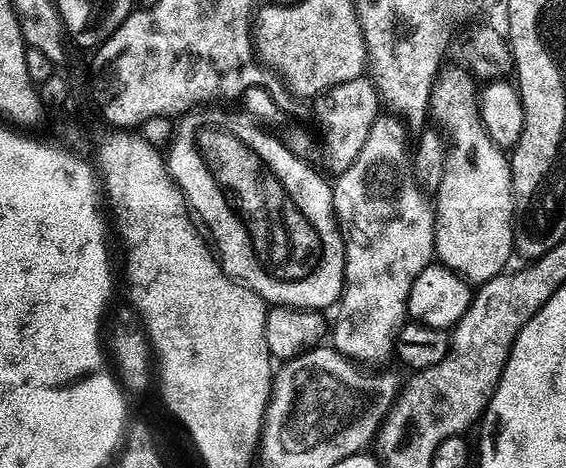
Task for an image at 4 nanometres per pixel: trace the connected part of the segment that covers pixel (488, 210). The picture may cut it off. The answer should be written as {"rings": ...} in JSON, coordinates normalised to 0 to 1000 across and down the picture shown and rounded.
{"rings":[[[793,141],[777,147],[761,192],[760,241],[767,259],[770,252],[777,261],[774,267],[793,297],[784,376],[765,432],[769,538],[781,566],[811,579],[834,605],[852,607],[898,575],[896,558],[910,534],[903,348],[898,331],[867,297],[850,256],[841,169],[825,150],[827,160]]]}

